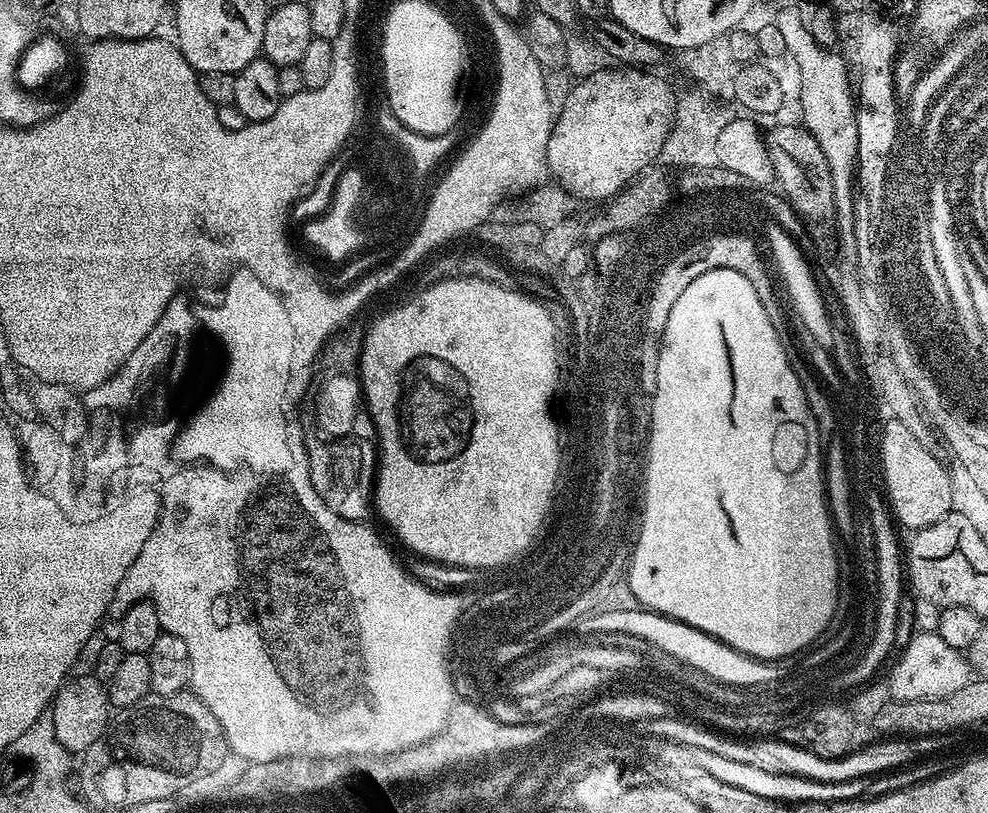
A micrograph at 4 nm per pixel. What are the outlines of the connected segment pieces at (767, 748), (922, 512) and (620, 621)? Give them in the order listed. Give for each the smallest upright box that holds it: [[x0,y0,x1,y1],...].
[[645,716,946,784],[884,424,953,530],[592,607,773,688]]

